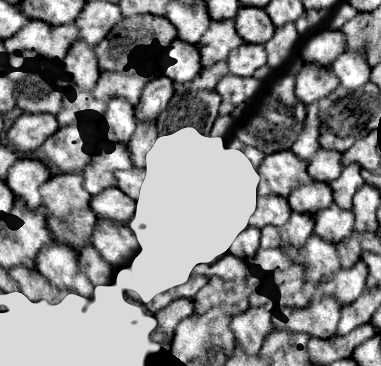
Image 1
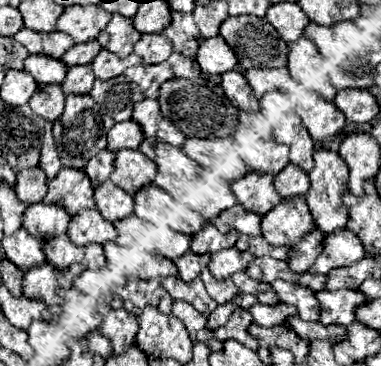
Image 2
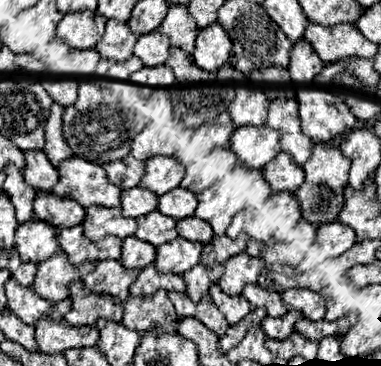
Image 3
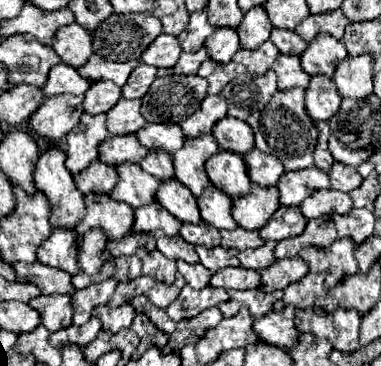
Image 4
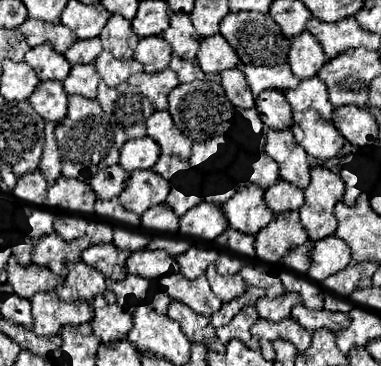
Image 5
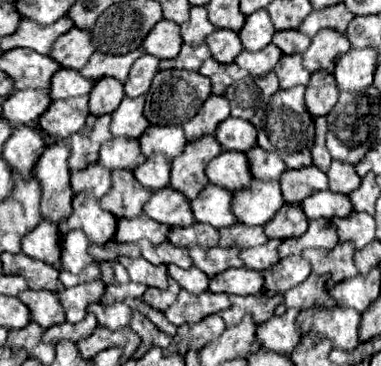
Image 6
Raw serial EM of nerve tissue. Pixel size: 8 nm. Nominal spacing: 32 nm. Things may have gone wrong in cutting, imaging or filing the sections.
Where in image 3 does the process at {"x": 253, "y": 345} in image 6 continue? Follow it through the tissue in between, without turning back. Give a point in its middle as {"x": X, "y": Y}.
{"x": 171, "y": 359}

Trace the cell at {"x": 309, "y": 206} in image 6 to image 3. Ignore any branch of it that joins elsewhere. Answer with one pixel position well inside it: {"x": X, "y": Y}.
{"x": 64, "y": 214}

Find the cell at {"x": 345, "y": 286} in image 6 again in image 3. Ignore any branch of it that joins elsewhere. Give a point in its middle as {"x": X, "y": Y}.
{"x": 23, "y": 301}

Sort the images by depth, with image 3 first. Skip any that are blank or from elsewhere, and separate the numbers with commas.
3, 1, 2, 5, 4, 6

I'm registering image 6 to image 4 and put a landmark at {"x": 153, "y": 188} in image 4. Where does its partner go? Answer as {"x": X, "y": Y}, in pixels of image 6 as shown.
{"x": 141, "y": 200}

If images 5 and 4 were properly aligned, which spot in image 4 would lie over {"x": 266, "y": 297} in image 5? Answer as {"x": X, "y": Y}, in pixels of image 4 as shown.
{"x": 126, "y": 309}

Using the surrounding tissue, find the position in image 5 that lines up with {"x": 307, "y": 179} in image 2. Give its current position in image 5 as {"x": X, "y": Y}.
{"x": 301, "y": 196}

